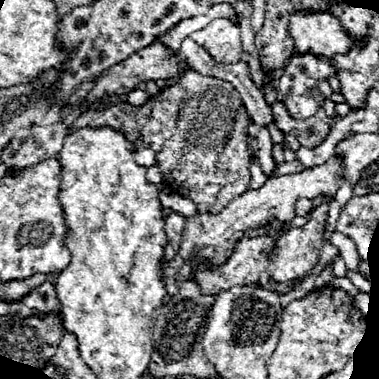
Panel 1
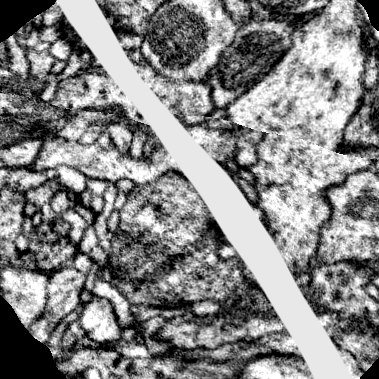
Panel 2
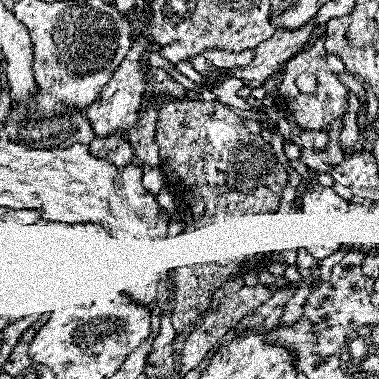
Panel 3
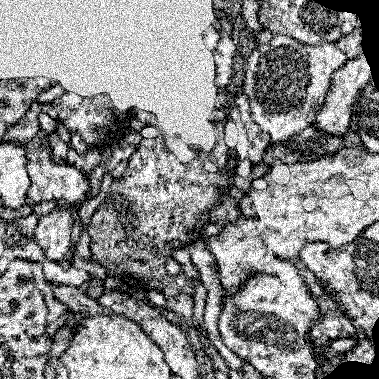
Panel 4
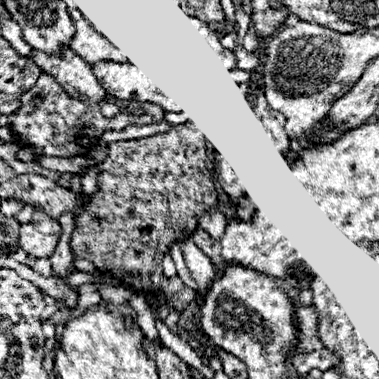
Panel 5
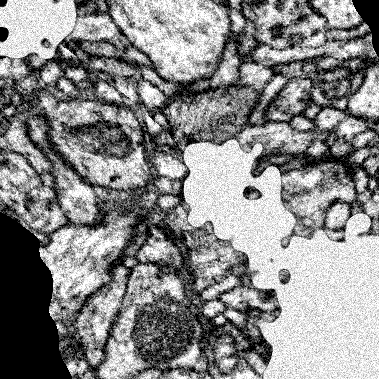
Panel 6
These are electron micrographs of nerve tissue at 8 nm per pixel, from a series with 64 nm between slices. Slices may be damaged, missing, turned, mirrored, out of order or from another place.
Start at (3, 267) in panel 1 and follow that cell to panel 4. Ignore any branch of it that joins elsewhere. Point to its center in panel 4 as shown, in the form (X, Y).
(279, 327)

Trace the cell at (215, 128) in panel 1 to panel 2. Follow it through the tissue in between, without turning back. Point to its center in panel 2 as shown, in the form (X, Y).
(158, 256)

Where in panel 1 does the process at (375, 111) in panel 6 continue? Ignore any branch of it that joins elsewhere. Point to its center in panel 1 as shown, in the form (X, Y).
(320, 34)

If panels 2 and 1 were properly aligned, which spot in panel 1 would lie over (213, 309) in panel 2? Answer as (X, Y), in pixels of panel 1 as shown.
(128, 104)

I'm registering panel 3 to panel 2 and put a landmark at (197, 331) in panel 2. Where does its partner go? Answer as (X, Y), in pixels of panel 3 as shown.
(252, 297)

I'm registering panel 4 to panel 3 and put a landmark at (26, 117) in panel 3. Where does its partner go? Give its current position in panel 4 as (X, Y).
(330, 135)

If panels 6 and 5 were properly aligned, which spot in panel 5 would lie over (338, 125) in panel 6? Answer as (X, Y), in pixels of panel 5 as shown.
(6, 187)

